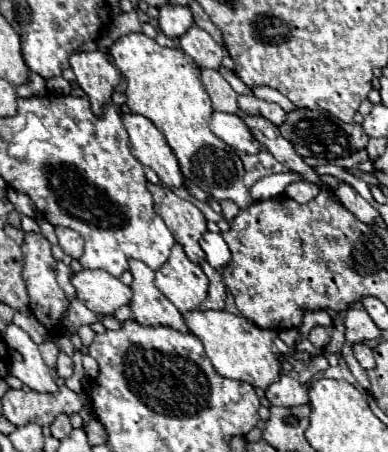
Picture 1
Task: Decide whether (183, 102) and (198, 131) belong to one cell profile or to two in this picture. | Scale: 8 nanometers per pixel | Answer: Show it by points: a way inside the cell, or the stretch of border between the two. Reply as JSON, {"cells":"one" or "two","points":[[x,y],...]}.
{"cells":"one","points":[[197,117]]}

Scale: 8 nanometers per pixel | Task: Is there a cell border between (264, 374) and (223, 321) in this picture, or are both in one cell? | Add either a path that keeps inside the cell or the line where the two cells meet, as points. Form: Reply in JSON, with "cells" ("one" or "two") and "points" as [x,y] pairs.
{"cells":"one","points":[[262,364],[248,343]]}

